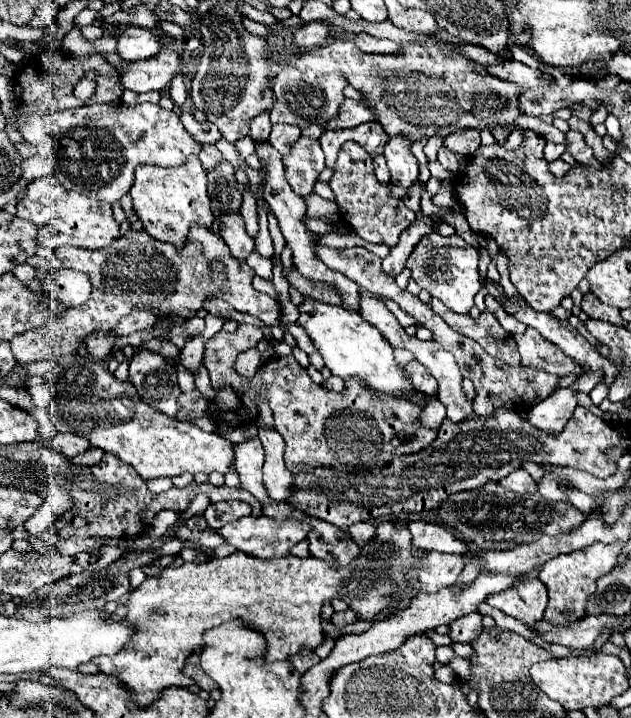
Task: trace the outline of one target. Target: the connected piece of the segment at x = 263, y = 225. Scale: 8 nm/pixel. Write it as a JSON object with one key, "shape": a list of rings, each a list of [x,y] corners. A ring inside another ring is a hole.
{"shape":[[[258,203],[258,223],[260,223],[260,233],[256,237],[256,251],[262,257],[270,259],[274,255],[274,245],[272,245],[272,237],[268,231],[268,219],[264,215],[264,205],[260,205],[260,203]]]}

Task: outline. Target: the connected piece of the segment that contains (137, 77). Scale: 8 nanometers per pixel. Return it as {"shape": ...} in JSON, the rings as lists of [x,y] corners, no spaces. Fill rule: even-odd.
{"shape":[[[162,49],[154,59],[138,63],[124,63],[118,67],[118,83],[134,93],[160,91],[168,87],[172,75],[178,71],[180,55],[172,49]]]}

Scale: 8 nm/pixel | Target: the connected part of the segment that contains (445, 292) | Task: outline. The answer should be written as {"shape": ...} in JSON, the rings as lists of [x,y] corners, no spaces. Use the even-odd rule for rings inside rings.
{"shape":[[[432,233],[422,237],[422,241],[412,251],[406,267],[412,269],[412,277],[422,289],[428,289],[432,297],[438,297],[448,309],[456,313],[468,313],[474,305],[474,295],[480,289],[478,275],[478,251],[470,247],[462,237],[452,235],[444,237],[440,233]]]}

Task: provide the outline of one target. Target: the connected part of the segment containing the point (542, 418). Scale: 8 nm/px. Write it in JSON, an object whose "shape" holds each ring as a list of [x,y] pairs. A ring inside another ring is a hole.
{"shape":[[[558,389],[554,395],[546,397],[542,403],[536,403],[528,411],[528,423],[548,435],[562,431],[566,421],[572,417],[576,403],[576,393],[572,389]]]}

